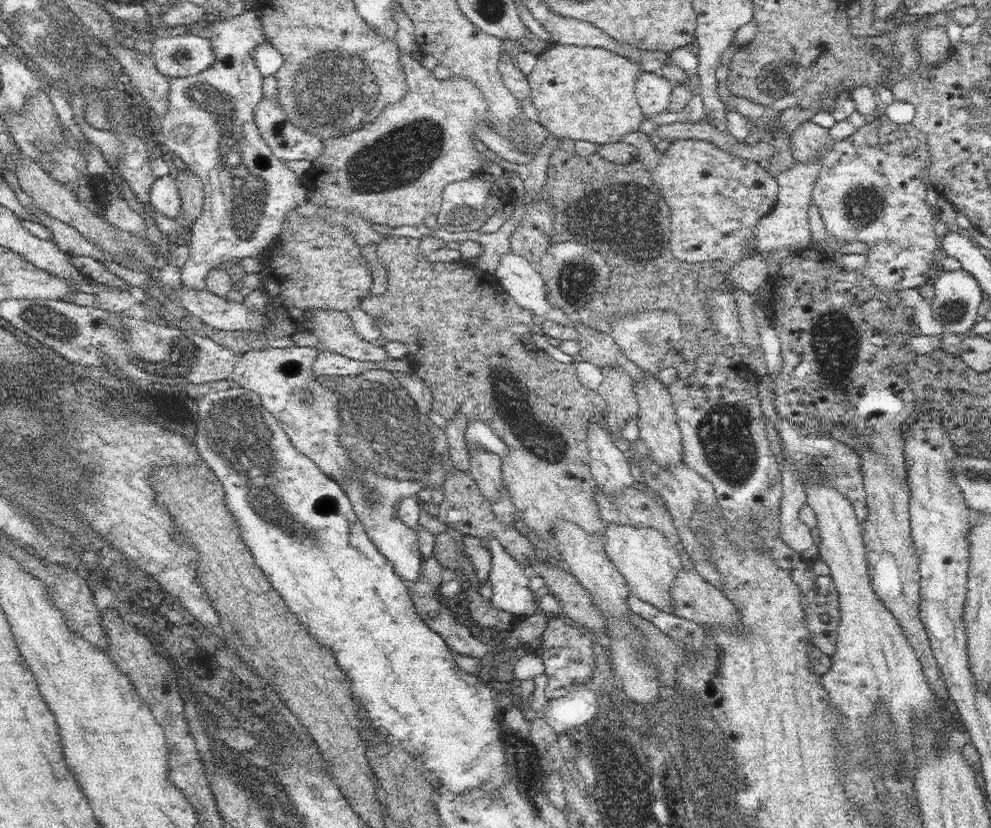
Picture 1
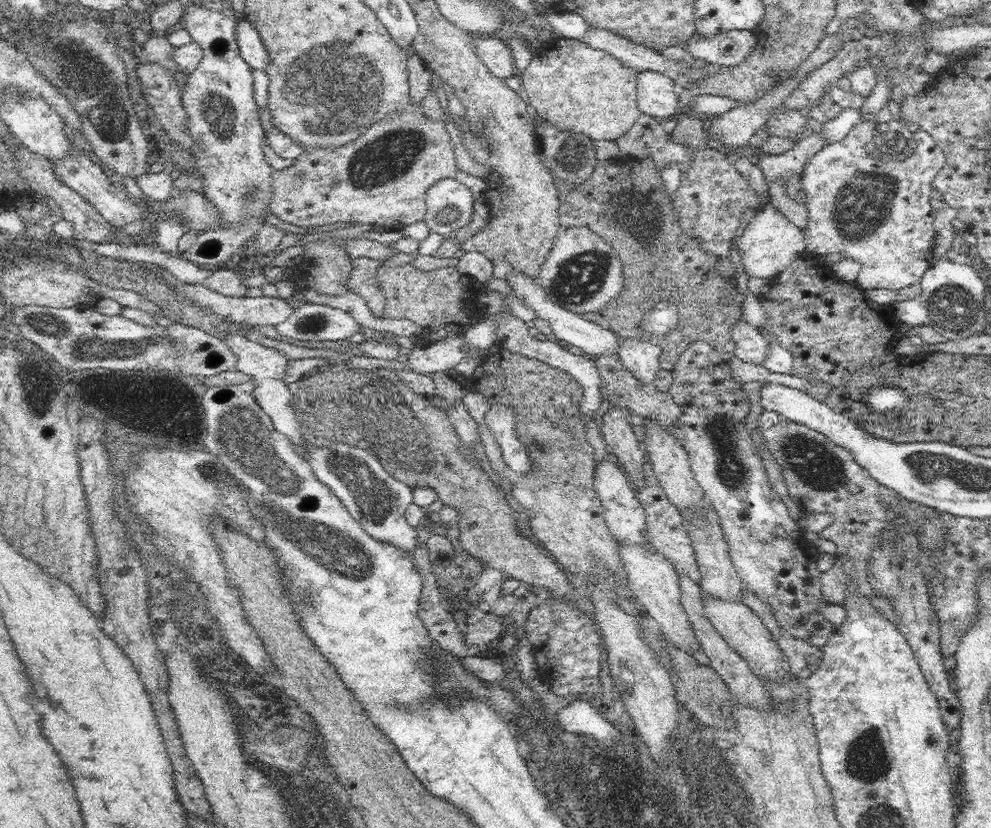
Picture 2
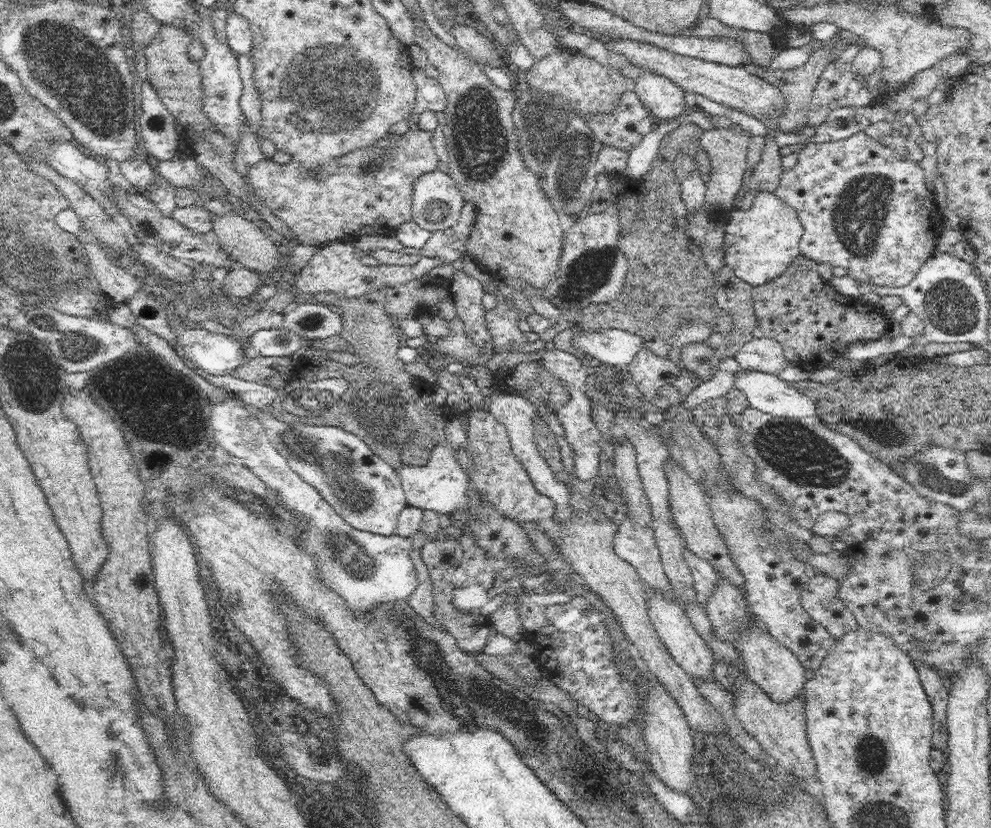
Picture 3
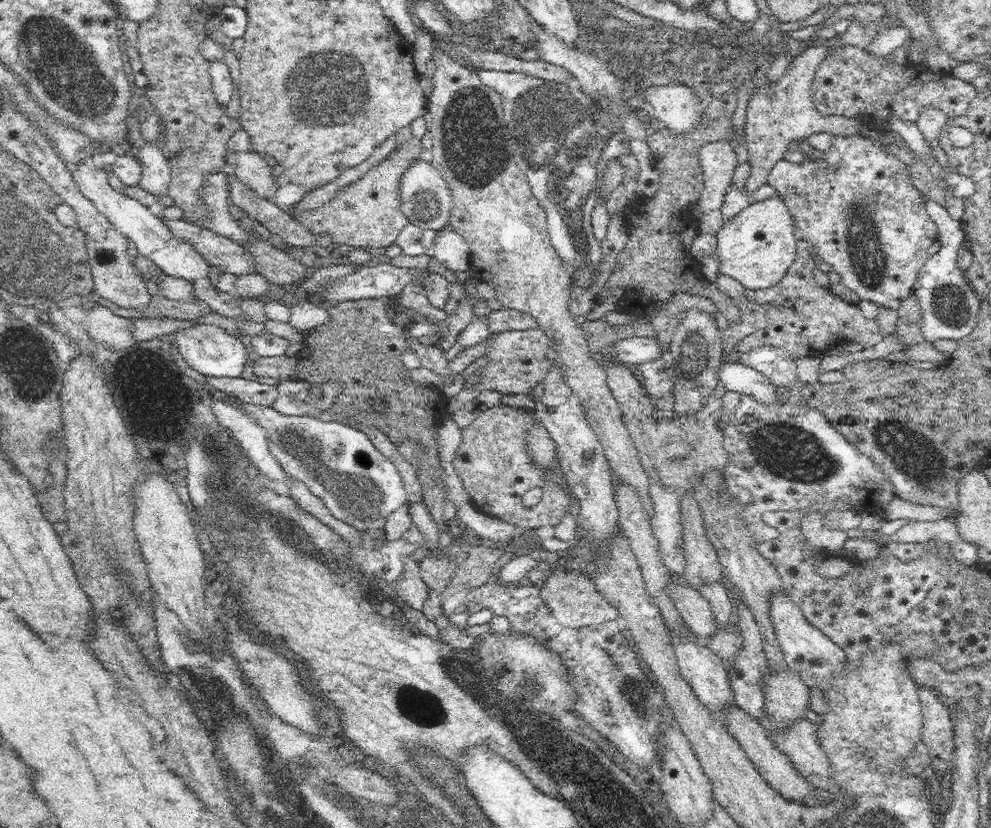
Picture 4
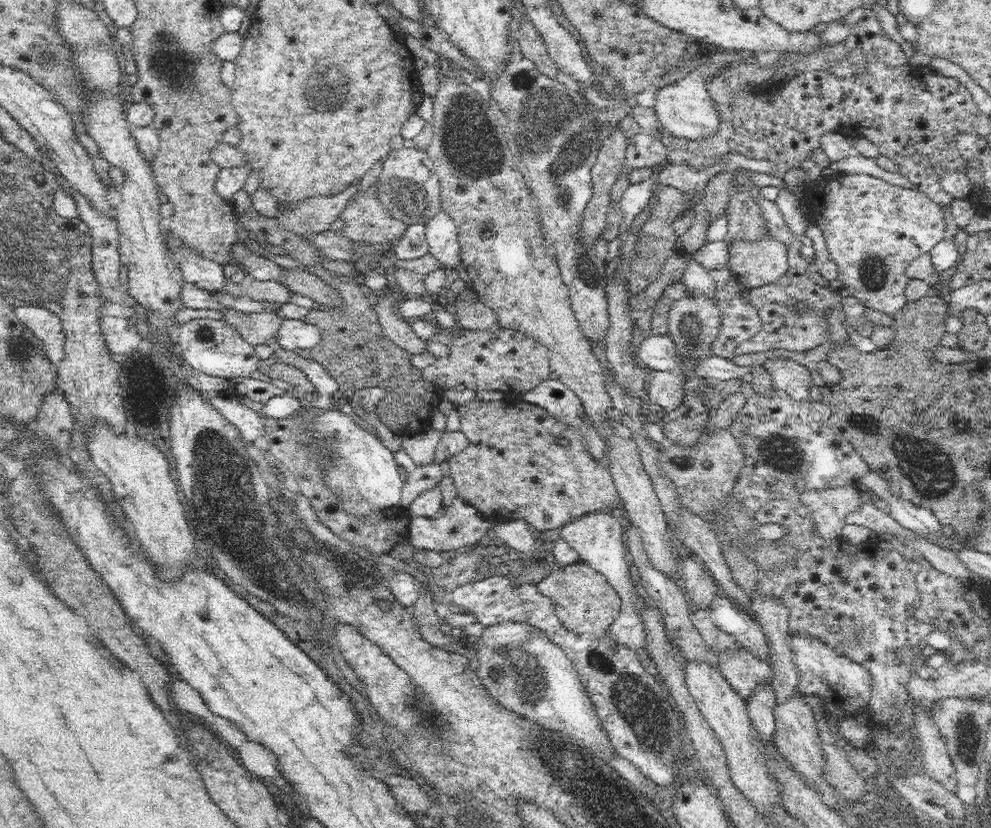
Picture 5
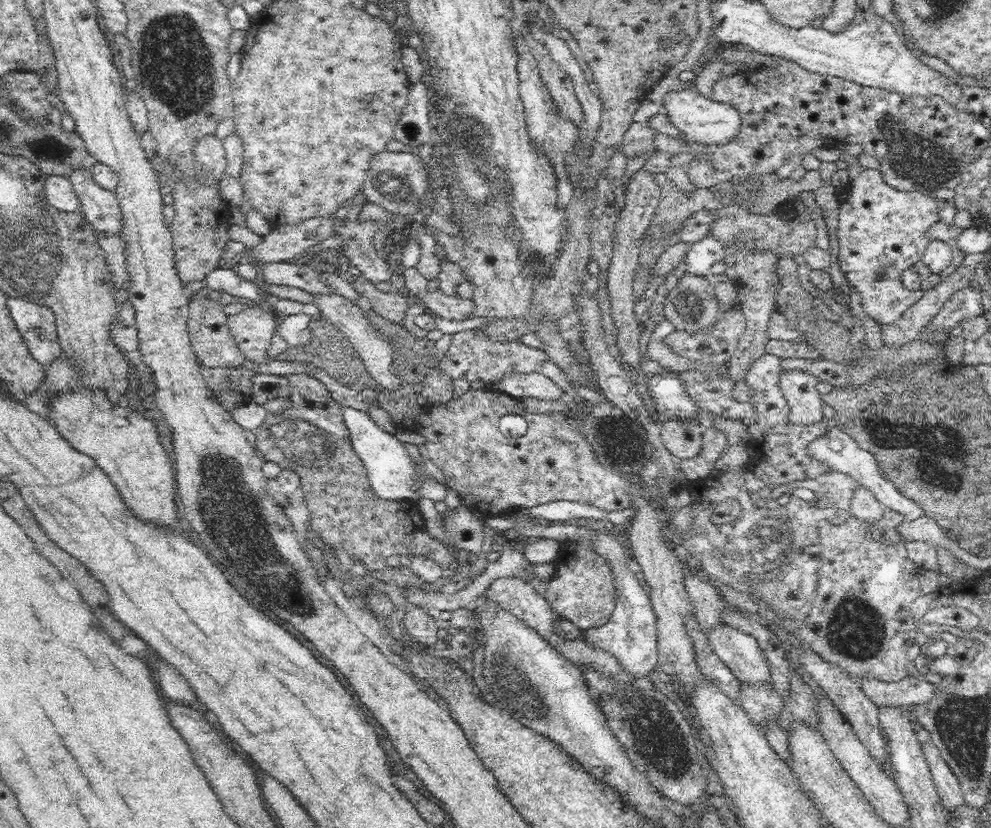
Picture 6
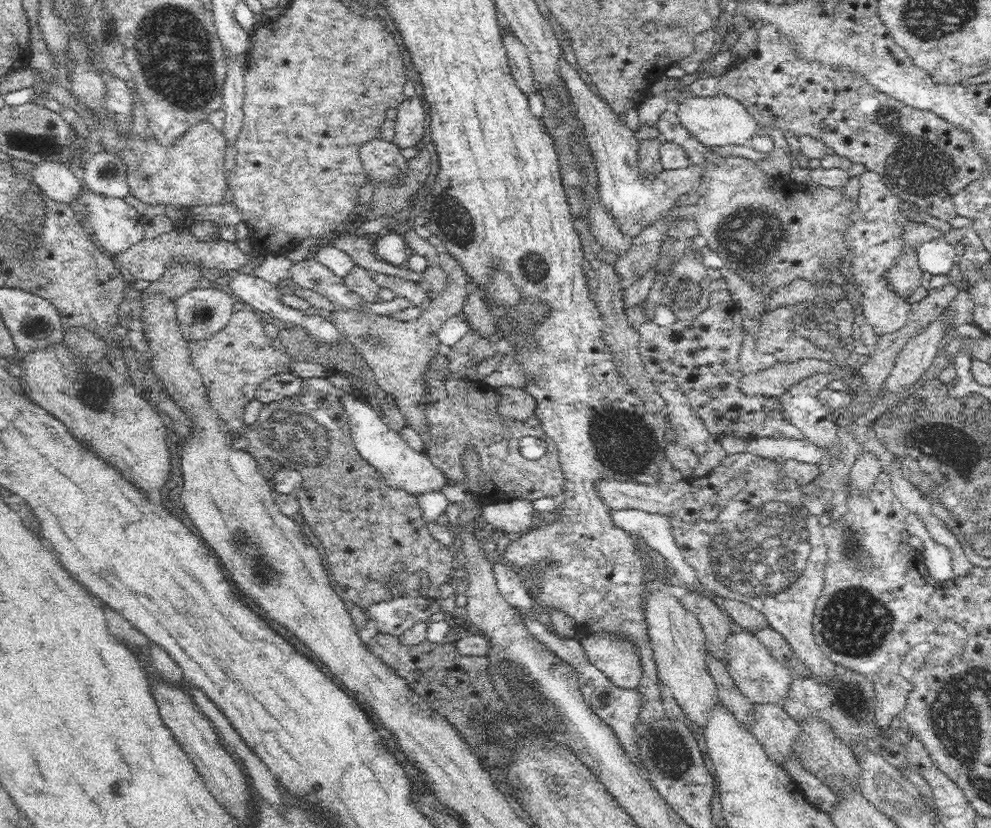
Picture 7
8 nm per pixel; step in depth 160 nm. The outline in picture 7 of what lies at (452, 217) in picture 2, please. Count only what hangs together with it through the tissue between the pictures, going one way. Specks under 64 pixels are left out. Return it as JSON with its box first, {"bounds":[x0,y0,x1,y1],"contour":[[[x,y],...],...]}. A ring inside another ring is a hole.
{"bounds":[359,137,410,186],"contour":[[[381,137],[362,144],[359,157],[366,170],[367,178],[374,180],[374,186],[377,186],[380,181],[386,181],[390,185],[401,183],[401,178],[410,163],[400,149],[393,141],[387,142]]]}

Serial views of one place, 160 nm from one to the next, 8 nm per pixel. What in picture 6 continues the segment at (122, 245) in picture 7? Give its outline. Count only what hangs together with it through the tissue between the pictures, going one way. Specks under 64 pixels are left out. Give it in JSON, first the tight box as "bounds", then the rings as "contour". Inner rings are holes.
{"bounds":[68,168,124,235],"contour":[[[74,168],[68,174],[68,178],[72,187],[74,187],[74,192],[78,195],[79,211],[93,225],[95,232],[120,235],[124,223],[122,223],[122,213],[120,213],[120,207],[118,207],[115,191],[98,186],[92,178],[91,171],[85,168]]]}

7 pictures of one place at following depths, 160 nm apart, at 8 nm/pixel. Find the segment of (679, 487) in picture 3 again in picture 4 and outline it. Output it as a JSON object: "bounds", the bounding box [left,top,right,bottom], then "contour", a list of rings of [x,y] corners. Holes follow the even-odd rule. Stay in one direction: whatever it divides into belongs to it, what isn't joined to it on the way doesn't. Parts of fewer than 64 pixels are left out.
{"bounds":[680,494,724,591],"contour":[[[684,494],[680,498],[680,523],[684,542],[682,550],[686,561],[681,579],[697,591],[702,584],[724,581],[723,568],[717,551],[708,541],[702,513],[694,495]]]}

